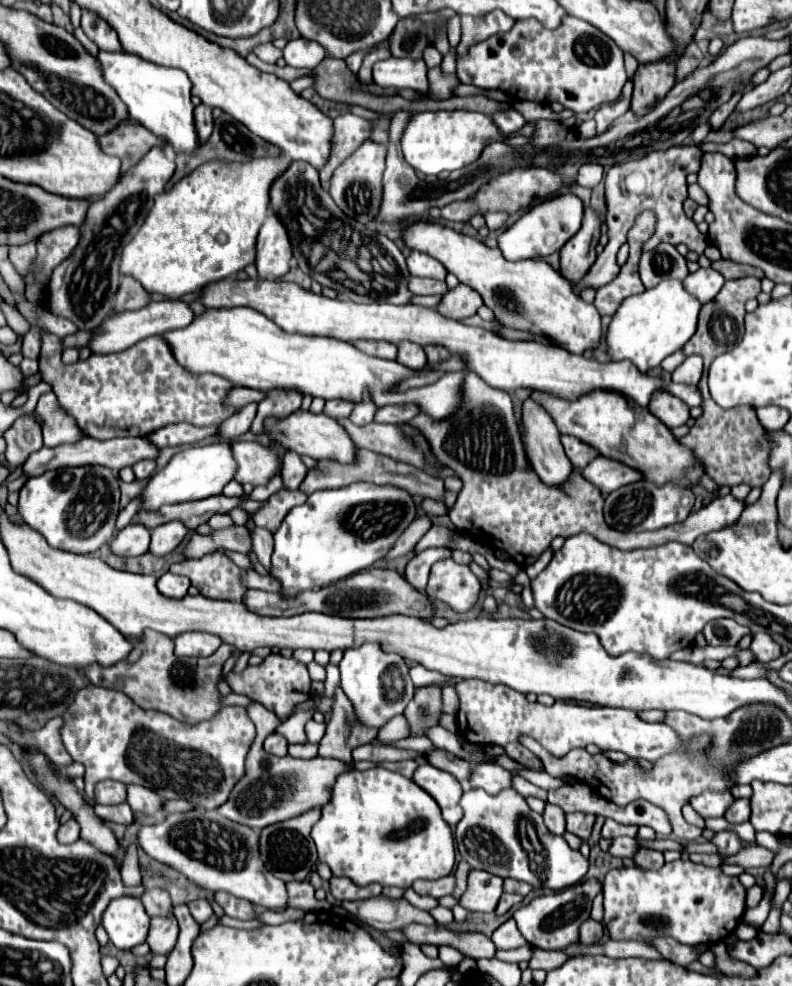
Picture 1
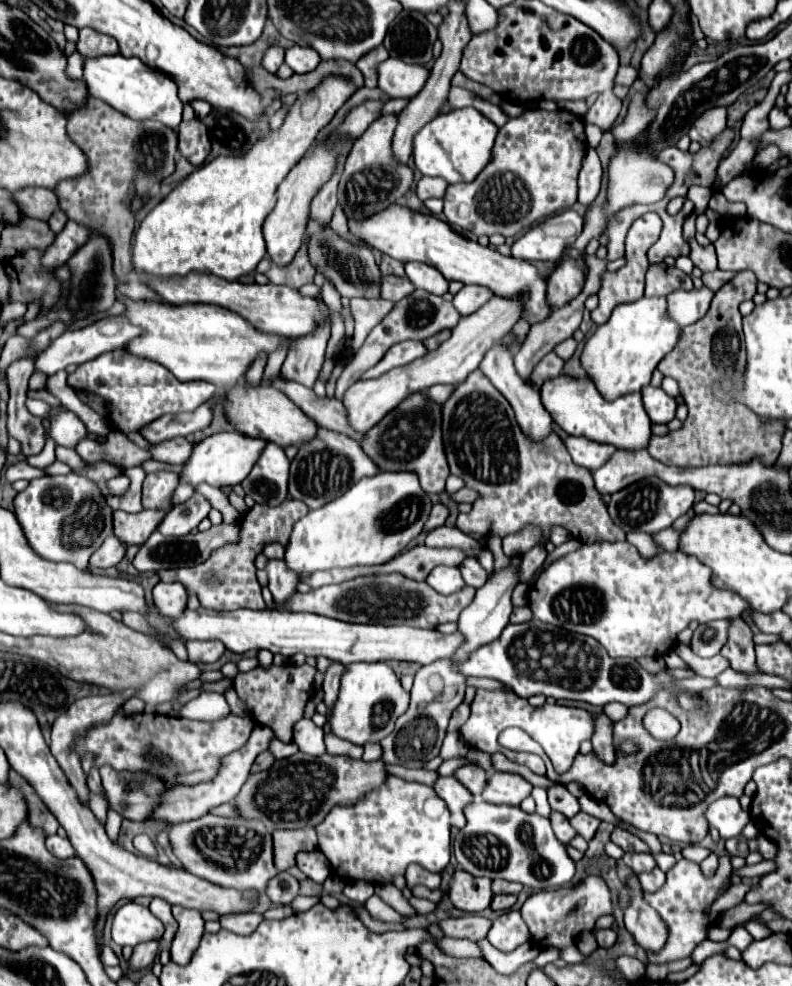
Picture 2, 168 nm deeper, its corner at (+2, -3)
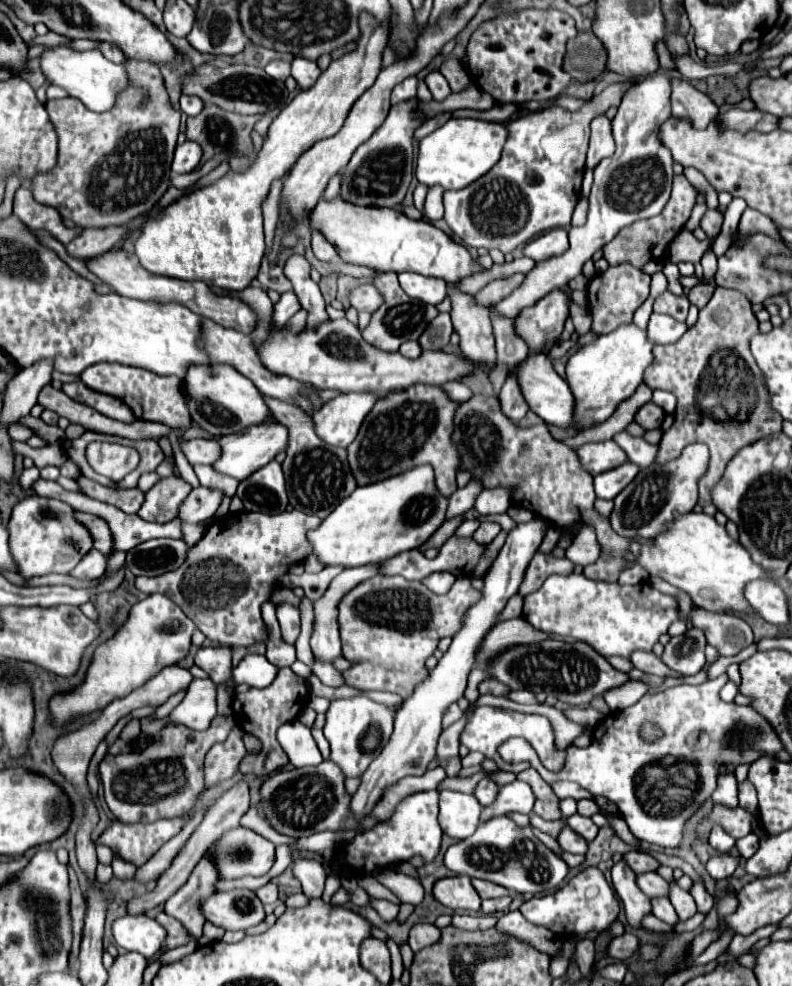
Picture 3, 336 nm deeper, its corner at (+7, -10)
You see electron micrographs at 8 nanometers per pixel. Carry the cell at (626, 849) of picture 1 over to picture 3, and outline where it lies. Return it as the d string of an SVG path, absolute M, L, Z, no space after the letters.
M644 872L644 874L638 874L636 876L636 882L638 882L638 888L644 892L644 894L662 894L666 896L668 894L668 882L658 874L658 872Z

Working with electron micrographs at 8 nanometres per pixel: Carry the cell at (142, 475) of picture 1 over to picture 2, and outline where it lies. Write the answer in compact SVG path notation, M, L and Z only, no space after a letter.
M171 471L149 473L143 483L143 509L171 511L171 497L179 485L179 475Z

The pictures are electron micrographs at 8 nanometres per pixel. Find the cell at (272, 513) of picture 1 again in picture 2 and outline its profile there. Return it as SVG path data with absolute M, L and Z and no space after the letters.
M287 499L277 507L255 505L247 511L245 517L239 519L239 543L227 543L227 547L219 547L219 551L211 551L209 559L187 569L165 569L157 571L161 581L179 581L185 585L189 593L195 593L199 603L211 611L235 611L235 609L265 609L261 597L261 585L257 581L255 557L263 553L263 547L269 543L287 545L291 535L291 527L303 515L307 515L309 507L303 501Z

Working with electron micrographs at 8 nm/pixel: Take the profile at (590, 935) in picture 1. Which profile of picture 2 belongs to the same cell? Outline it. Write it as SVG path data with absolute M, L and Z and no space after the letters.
M601 929L601 931L595 931L595 937L597 937L597 943L599 947L613 947L615 941L617 941L617 933L613 929Z

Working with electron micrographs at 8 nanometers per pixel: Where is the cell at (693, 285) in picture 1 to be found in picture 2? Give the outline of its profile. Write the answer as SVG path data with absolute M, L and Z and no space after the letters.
M707 287L691 289L691 291L679 289L667 295L667 311L671 319L679 323L679 327L687 327L699 321L699 317L707 313L711 299L713 299L713 293Z

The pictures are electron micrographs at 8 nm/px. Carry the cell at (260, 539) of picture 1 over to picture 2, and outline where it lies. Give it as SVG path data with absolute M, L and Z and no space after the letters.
M269 559L267 573L269 573L269 591L273 593L273 599L279 603L287 603L287 599L291 599L291 595L297 593L299 577L291 575L291 571L287 571L287 563L279 559Z

